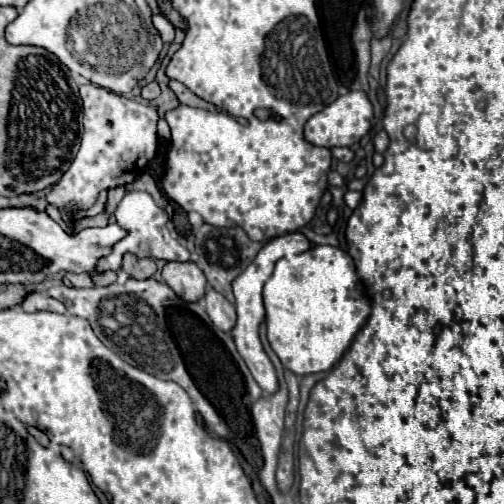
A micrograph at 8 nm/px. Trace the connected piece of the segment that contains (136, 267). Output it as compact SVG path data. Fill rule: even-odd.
M125 254L123 256L123 270L131 276L131 278L137 278L137 280L143 280L143 278L149 278L155 274L157 266L155 266L155 260L153 258L139 258L135 254Z

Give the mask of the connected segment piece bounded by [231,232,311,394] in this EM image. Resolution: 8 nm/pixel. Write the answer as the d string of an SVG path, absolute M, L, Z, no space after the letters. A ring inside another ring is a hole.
M291 232L291 234L283 234L283 236L277 236L273 240L269 240L257 254L257 258L247 266L247 270L243 270L235 280L233 280L233 294L235 294L235 306L237 306L237 322L231 330L233 334L233 340L237 344L237 350L241 354L241 358L245 360L247 368L251 370L253 378L257 380L257 384L261 386L261 390L265 390L267 394L269 392L275 392L277 390L277 376L275 376L275 368L269 360L269 356L265 354L263 350L263 344L259 340L259 324L261 320L265 318L265 308L263 308L263 298L261 298L261 292L263 292L263 284L265 280L273 274L273 268L275 268L275 262L279 258L283 258L285 254L301 254L305 250L309 250L311 244L309 240L305 238L305 234L301 232Z

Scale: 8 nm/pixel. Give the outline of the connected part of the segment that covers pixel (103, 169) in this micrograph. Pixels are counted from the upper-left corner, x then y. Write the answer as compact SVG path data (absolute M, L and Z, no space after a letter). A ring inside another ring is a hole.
M85 84L79 88L83 108L83 138L81 148L71 164L71 168L61 176L59 184L47 194L47 200L55 204L73 226L73 214L65 212L65 206L79 204L89 208L95 200L99 190L107 190L113 186L125 186L133 182L141 172L141 156L149 162L157 152L157 110L153 106L145 106L123 98L111 90L105 90L95 84Z

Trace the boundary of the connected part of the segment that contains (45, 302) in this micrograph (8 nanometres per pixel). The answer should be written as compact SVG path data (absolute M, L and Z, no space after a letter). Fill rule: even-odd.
M27 292L27 296L23 298L23 302L19 304L25 312L39 312L39 310L51 310L51 312L59 312L59 314L65 314L65 306L51 298L51 296L45 296L41 292Z

